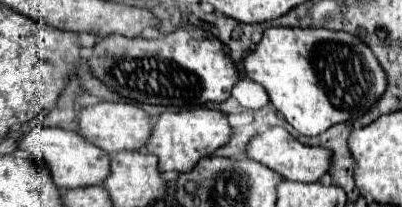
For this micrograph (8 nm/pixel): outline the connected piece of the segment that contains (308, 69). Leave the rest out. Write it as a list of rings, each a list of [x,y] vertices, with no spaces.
[[[272,27],[264,31],[262,41],[256,45],[256,51],[244,59],[244,69],[250,79],[260,83],[268,95],[272,105],[286,117],[286,121],[302,135],[314,137],[324,133],[328,127],[344,121],[352,121],[358,115],[362,117],[378,97],[386,91],[386,73],[378,63],[372,49],[346,31],[330,31],[330,29],[316,29],[316,27]]]

